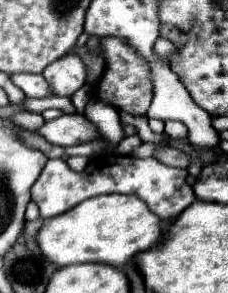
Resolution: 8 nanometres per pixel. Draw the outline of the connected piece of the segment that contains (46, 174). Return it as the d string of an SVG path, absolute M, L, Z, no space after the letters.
M107 154L107 156L97 156L93 158L83 172L73 172L65 160L49 160L47 166L43 168L41 176L31 188L31 200L39 206L41 218L49 220L55 218L79 202L99 196L99 194L135 194L141 200L147 202L147 206L161 218L177 218L189 204L195 202L193 188L185 182L187 170L181 168L171 168L161 164L155 158L134 158L132 156L121 156L121 154Z

